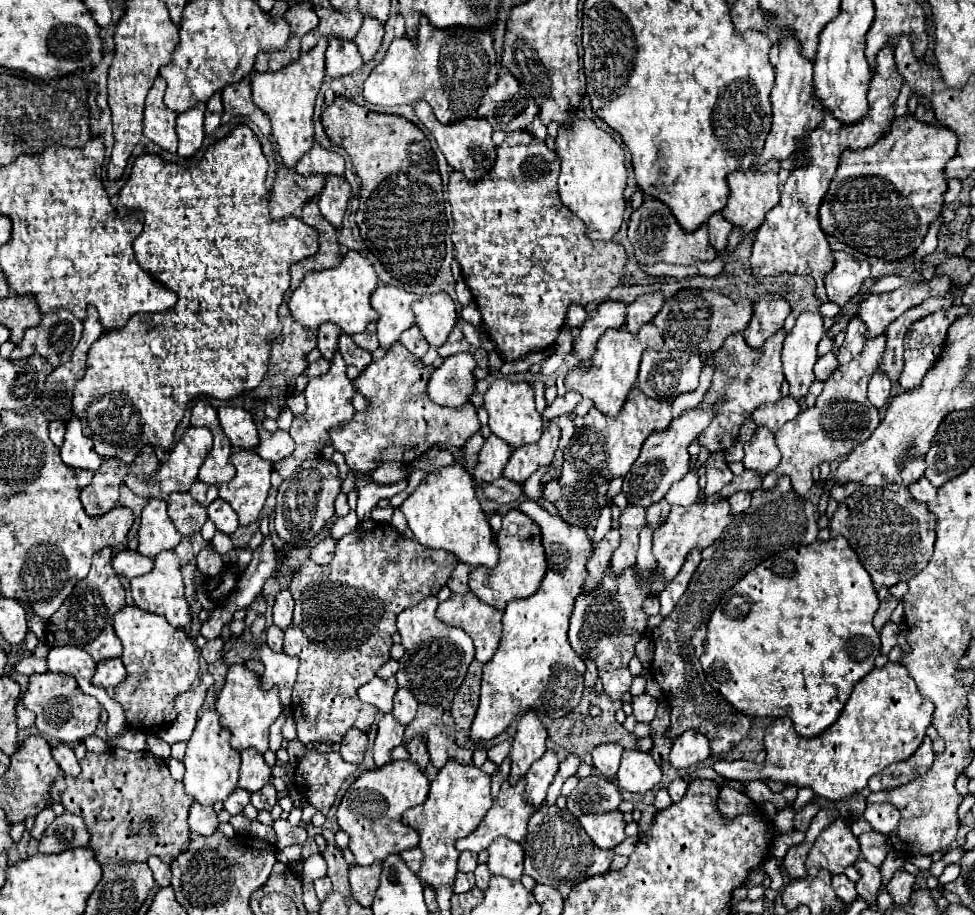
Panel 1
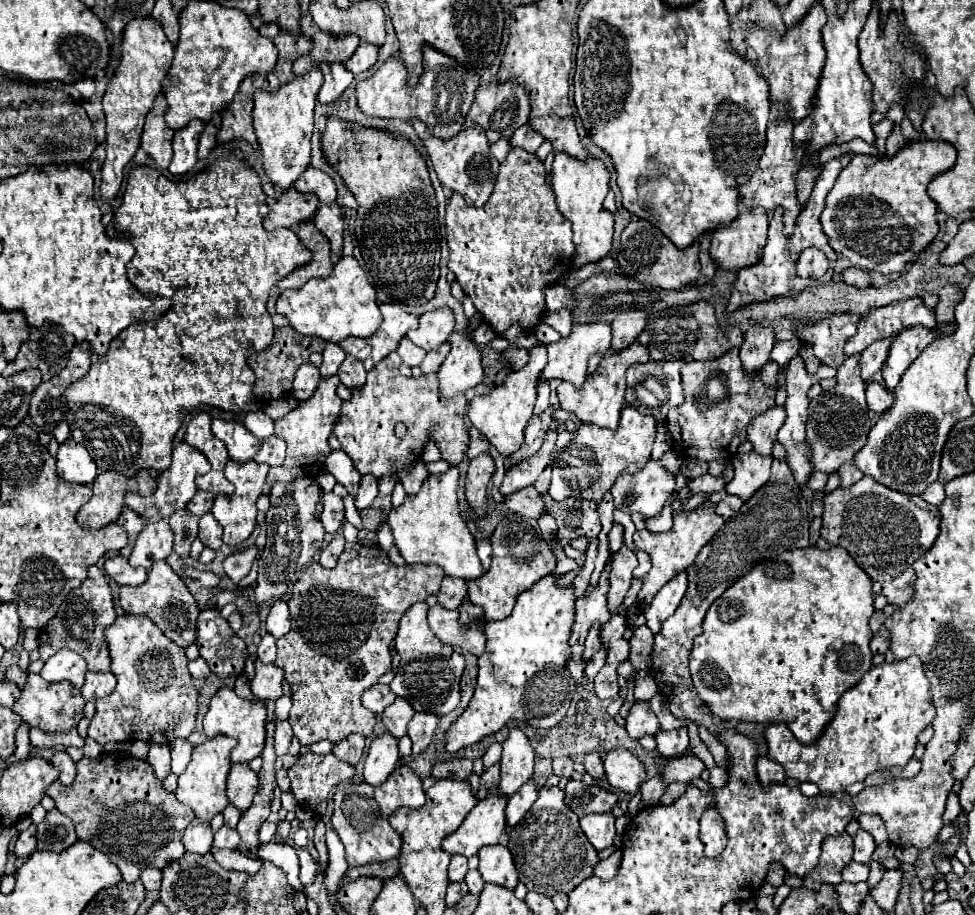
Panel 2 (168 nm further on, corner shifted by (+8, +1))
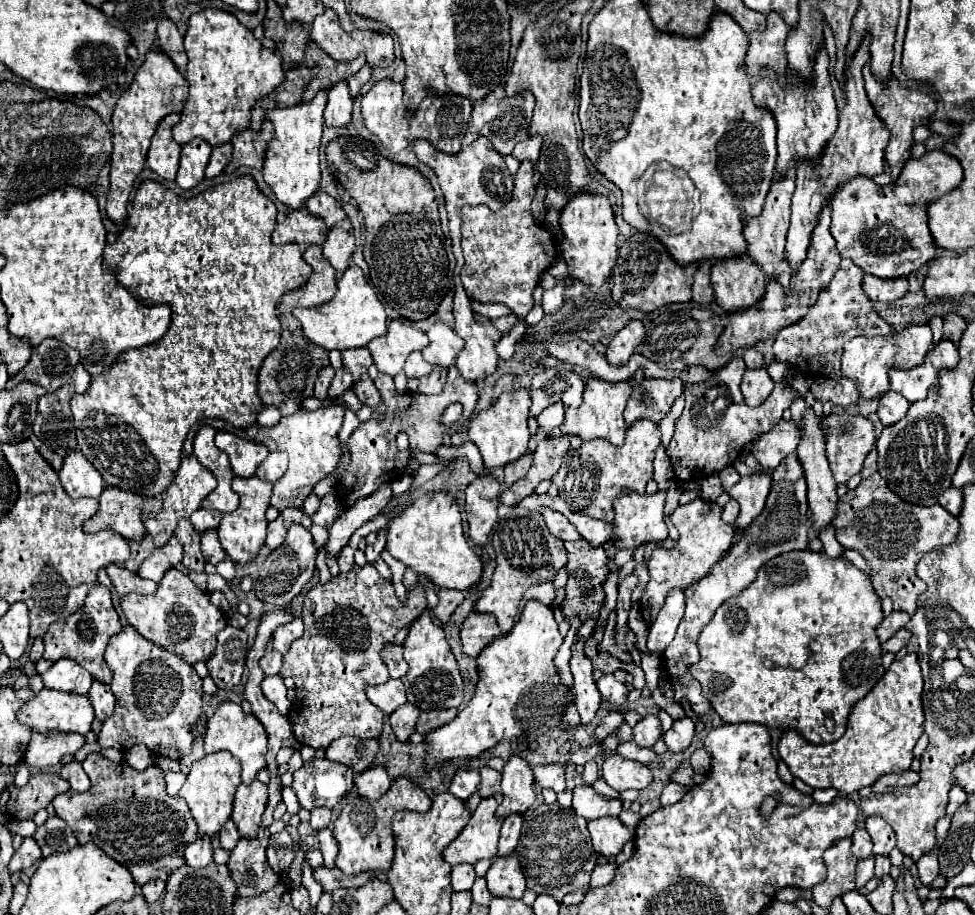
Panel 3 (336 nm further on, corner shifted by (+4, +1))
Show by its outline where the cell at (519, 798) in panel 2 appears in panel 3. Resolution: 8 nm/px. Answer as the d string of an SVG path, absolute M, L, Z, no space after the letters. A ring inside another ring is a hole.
M513 813L503 821L497 855L509 855L515 849L519 833L521 833L521 825L523 825L523 815L519 815L519 813Z

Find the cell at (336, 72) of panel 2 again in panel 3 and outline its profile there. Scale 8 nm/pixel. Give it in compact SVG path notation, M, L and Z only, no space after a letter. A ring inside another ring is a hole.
M339 81L329 87L329 101L325 109L325 123L331 127L347 125L351 119L351 105L353 97L349 93L349 87L345 81Z

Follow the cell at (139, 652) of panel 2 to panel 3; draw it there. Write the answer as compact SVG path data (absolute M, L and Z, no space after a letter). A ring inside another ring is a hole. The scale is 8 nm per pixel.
M125 625L109 639L105 661L113 671L111 691L117 701L113 715L103 721L97 739L99 745L127 751L131 745L143 743L153 755L171 759L181 759L189 753L193 743L193 725L203 713L201 677L195 673L193 665L189 665L181 655L149 643L149 639L143 639L143 635L139 635L131 625Z

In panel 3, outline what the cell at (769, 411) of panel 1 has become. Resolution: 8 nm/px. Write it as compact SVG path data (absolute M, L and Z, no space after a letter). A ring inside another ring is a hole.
M781 419L771 431L753 441L753 455L761 467L775 469L799 445L799 427L793 419Z

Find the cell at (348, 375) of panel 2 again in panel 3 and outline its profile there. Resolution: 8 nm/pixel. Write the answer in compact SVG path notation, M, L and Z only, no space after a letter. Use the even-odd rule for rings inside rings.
M363 375L363 377L353 385L353 391L355 391L355 395L361 399L361 403L365 403L365 405L377 407L379 401L381 401L379 391L377 391L377 387L375 387L375 383L373 383L373 379L371 379L369 375Z

